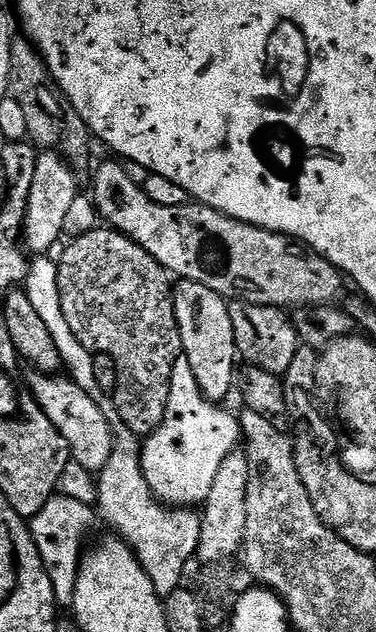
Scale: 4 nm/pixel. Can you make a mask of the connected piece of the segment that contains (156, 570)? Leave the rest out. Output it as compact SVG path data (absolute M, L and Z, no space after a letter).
M37 256L30 261L29 276L23 283L25 295L31 300L35 312L39 312L43 324L47 324L47 332L51 332L51 340L59 350L64 369L73 383L103 412L103 416L113 426L113 451L107 464L96 475L97 500L96 509L101 509L101 518L110 526L112 533L126 542L136 554L139 564L151 576L151 584L155 584L158 595L166 596L182 585L181 573L185 565L197 553L201 516L193 508L174 508L160 502L151 492L147 480L141 471L142 443L138 435L133 434L121 422L119 412L115 408L112 397L101 391L101 382L97 379L97 366L93 351L83 348L83 344L71 332L71 324L67 324L67 316L63 316L63 304L59 300L59 280L57 279L57 262L49 256Z

